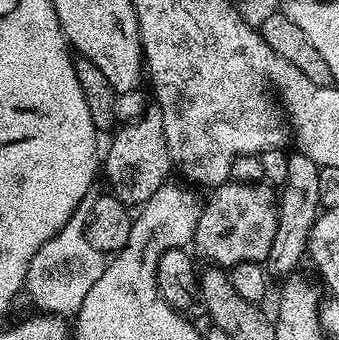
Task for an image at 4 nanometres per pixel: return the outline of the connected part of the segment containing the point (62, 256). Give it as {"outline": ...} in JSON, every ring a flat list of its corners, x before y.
{"outline":[[83,199,66,225,31,258,24,291,37,306,37,310,62,317,74,317,80,311,91,286,102,277,107,267,107,256,103,251,94,249,85,237,86,217,91,208,92,199]]}

